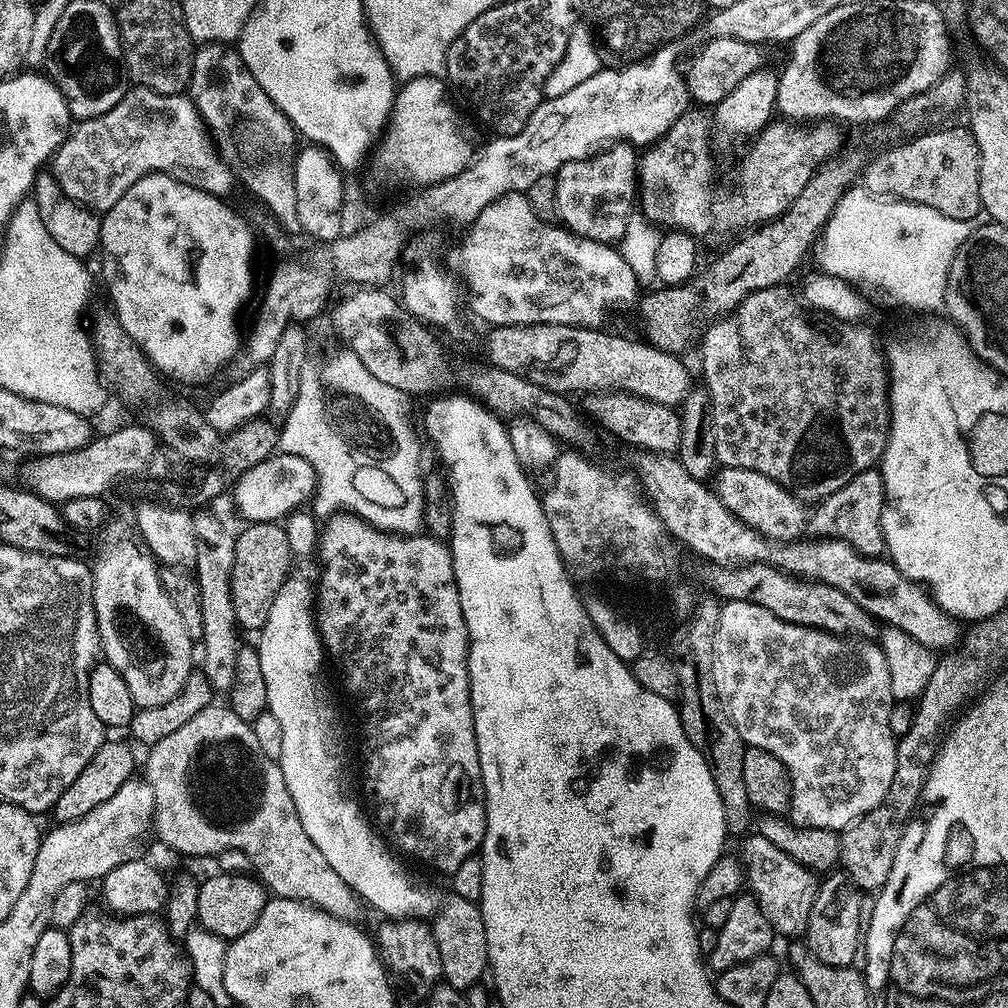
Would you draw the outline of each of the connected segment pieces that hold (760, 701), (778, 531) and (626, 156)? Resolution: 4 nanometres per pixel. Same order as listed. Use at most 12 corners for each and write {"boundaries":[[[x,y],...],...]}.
{"boundaries":[[[721,603],[714,682],[843,830],[894,782],[879,643]],[[721,467],[722,506],[766,539],[805,535],[805,501],[758,470]],[[617,142],[556,171],[556,214],[615,245],[638,204],[638,152]]]}

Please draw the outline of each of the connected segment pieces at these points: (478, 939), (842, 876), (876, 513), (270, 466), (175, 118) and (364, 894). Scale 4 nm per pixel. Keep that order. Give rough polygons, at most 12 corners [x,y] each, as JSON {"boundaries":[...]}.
{"boundaries":[[[449,895],[431,917],[442,980],[466,990],[488,972],[475,900]],[[843,870],[819,881],[806,948],[847,968],[862,952],[856,883]],[[875,467],[815,505],[817,537],[885,555]],[[273,454],[236,481],[245,521],[271,524],[303,509],[314,466]],[[139,86],[56,149],[59,191],[100,214],[164,172],[234,178],[187,95]],[[312,589],[258,639],[302,830],[384,918],[419,917],[397,857],[340,785]]]}

